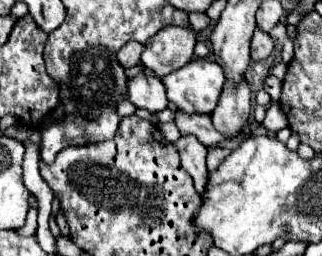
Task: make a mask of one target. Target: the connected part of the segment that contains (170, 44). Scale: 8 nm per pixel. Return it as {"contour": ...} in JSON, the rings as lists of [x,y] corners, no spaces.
{"contour":[[[168,27],[156,33],[142,53],[142,65],[152,69],[158,77],[164,77],[194,57],[196,33],[190,27]]]}

